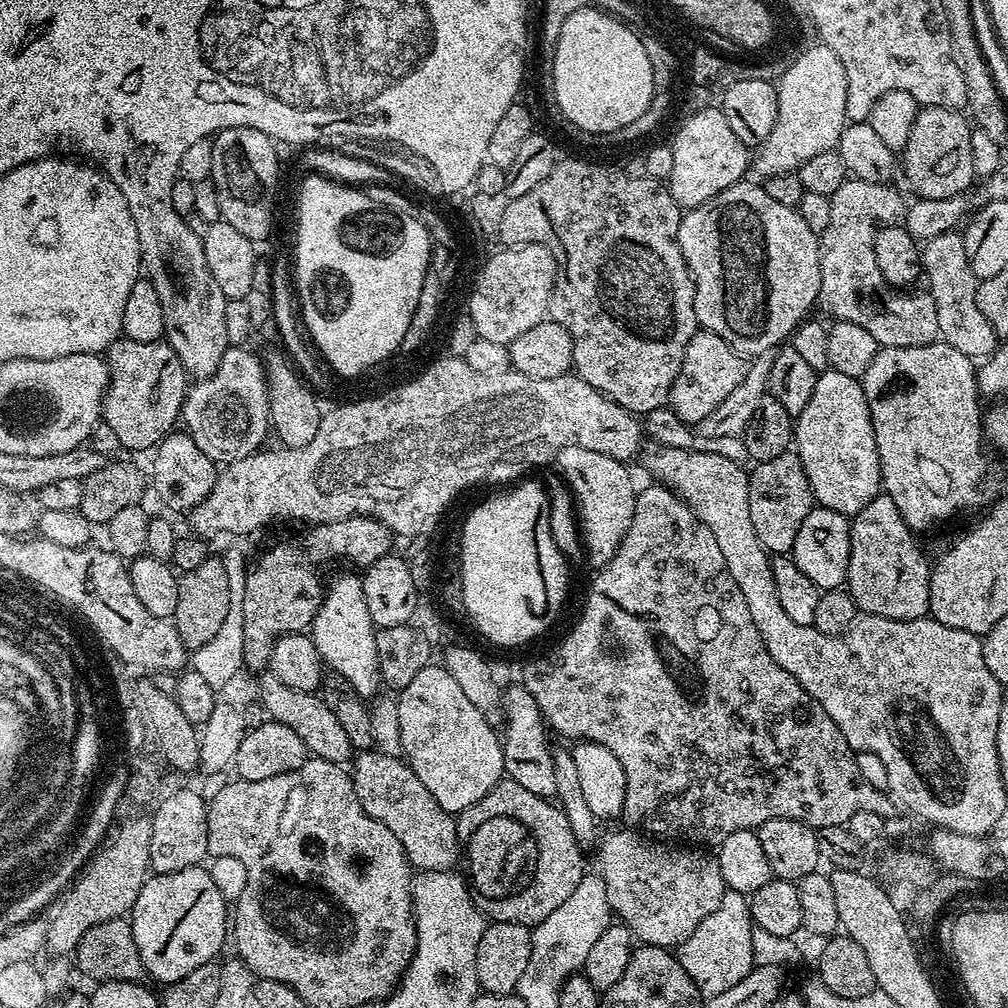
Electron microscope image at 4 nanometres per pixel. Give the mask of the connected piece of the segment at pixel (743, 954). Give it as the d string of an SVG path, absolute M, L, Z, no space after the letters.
M728 890L725 891L724 897L720 899L720 904L717 905L716 909L678 945L680 968L692 979L696 991L701 997L714 996L728 990L730 986L737 985L754 967L751 956L751 932L753 927L750 904L745 893Z

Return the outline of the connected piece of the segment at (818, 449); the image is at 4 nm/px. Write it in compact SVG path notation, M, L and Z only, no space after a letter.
M831 370L821 371L817 375L816 385L812 387L803 408L794 420L794 455L800 460L801 468L808 479L813 501L821 508L829 508L852 518L872 499L881 495L880 459L876 450L872 419L864 385L857 377Z

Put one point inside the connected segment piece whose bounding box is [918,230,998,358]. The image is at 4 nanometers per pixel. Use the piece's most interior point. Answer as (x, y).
(952, 284)

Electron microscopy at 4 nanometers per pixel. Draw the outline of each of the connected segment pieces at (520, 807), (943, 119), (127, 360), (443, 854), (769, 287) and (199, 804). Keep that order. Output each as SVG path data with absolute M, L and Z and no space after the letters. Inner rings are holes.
M511 778L501 779L474 806L477 821L512 816L523 828L528 829L534 845L536 863L536 881L528 889L525 887L519 894L507 901L507 919L516 924L535 926L546 918L556 907L560 906L585 876L584 856L582 847L575 840L574 831L570 828L567 816L559 803L551 799L530 794L518 781ZM525 891L525 892L524 892ZM524 892L524 893L523 893ZM521 895L521 896L520 896Z
M927 106L917 111L902 153L902 176L908 179L919 199L963 197L964 191L974 184L977 177L974 174L974 157L970 155L973 131L973 125L963 111Z
M118 338L106 349L106 359L110 369L110 383L104 394L102 405L103 423L108 423L110 431L124 448L133 448L140 452L143 448L155 449L156 445L173 431L177 419L172 412L164 412L165 406L180 404L182 396L164 388L164 371L176 360L176 351L171 343L134 342L127 338Z
M371 751L364 752L361 756L359 753L351 765L353 768L350 768L352 784L356 787L366 814L382 821L396 835L400 845L405 848L413 869L429 872L455 869L456 859L459 856L461 859L462 856L462 836L460 840L456 833L453 813L445 810L420 781L411 781L412 784L406 788L398 782L398 774L406 768L405 761L399 755Z
M741 182L722 190L714 198L702 202L697 208L689 208L683 213L684 221L678 224L678 252L688 263L692 271L692 280L696 283L696 293L692 296L692 308L696 311L696 320L701 329L712 332L718 338L725 340L734 351L743 354L745 357L753 358L760 351L775 349L781 343L780 339L791 337L798 325L809 315L808 307L814 304L818 296L820 286L820 253L818 251L818 236L810 230L810 227L803 221L799 211L795 207L782 205L774 198L766 194L766 190L759 183L748 184Z
M180 788L160 800L150 823L150 868L153 873L181 872L205 863L208 850L209 805L192 788Z

